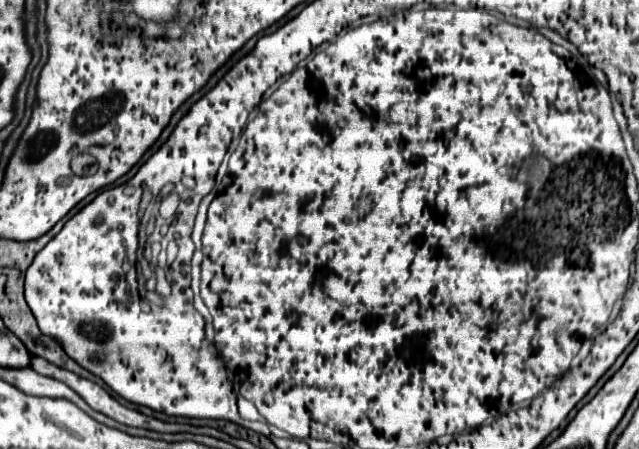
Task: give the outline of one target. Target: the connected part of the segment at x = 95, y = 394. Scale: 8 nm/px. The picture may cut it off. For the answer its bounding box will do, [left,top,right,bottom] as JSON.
[32,357,190,433]

